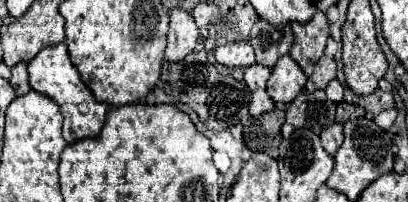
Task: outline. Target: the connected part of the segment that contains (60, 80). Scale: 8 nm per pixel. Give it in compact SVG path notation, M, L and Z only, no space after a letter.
M64 43L44 47L32 61L28 61L26 67L28 67L30 87L60 105L60 111L64 115L64 139L68 143L100 135L100 129L102 129L106 113L108 113L108 105L98 103L94 99L94 95L88 91L88 87L80 81L80 75L76 71L76 67L72 67L70 55L68 55L68 49Z

